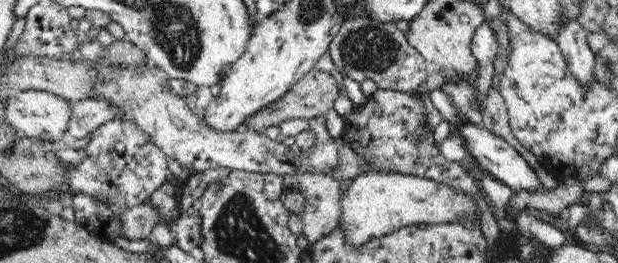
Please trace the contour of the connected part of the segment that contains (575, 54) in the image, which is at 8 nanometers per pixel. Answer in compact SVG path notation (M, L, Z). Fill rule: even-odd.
M578 19L567 20L560 30L555 41L569 66L569 71L588 88L589 84L595 82L595 54L587 42L588 32Z

